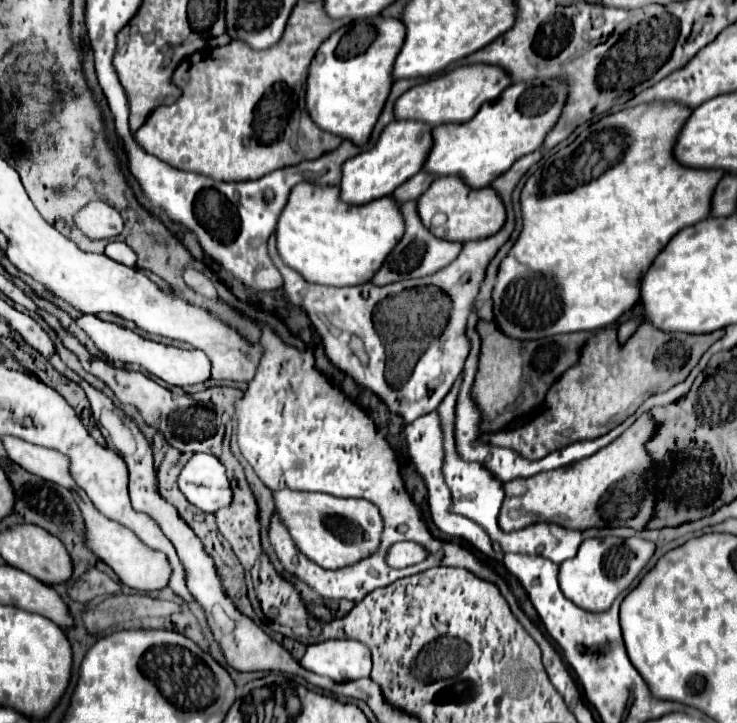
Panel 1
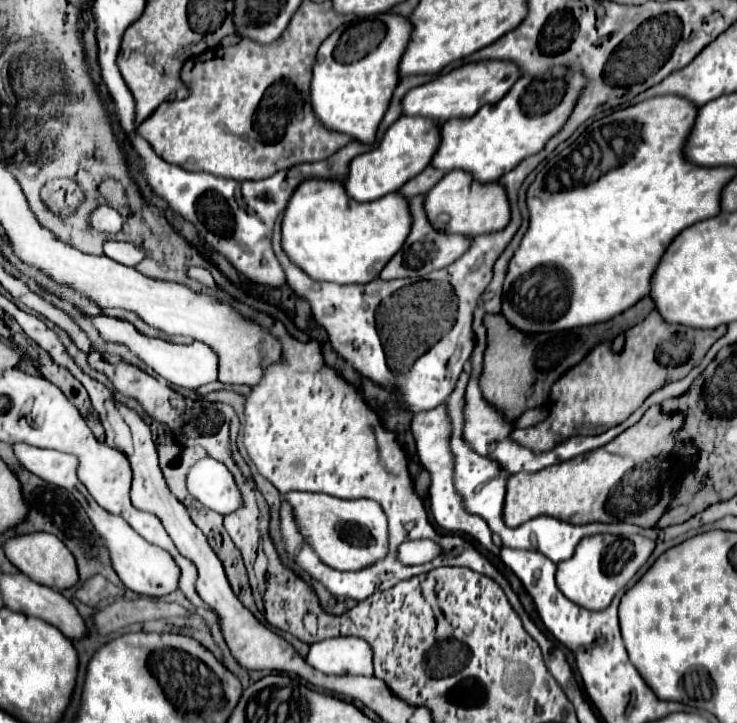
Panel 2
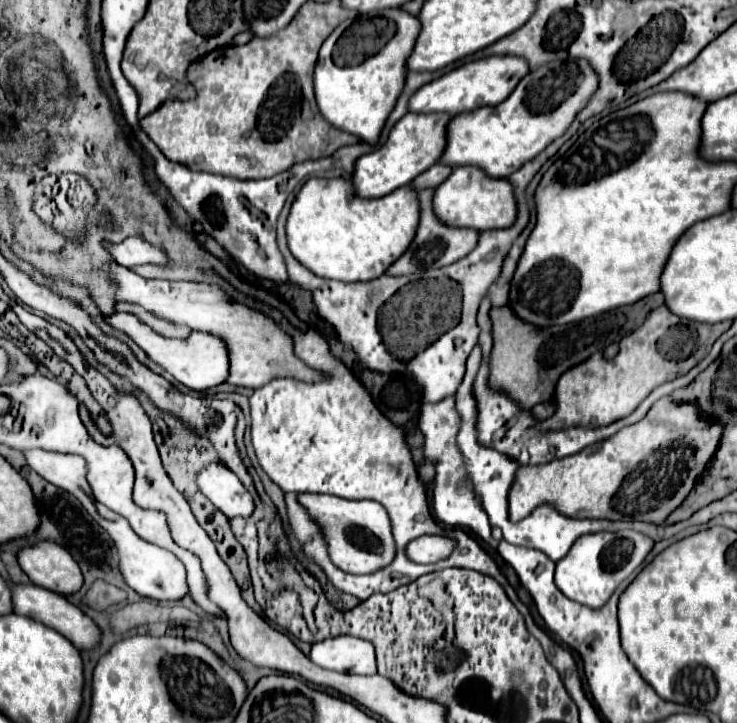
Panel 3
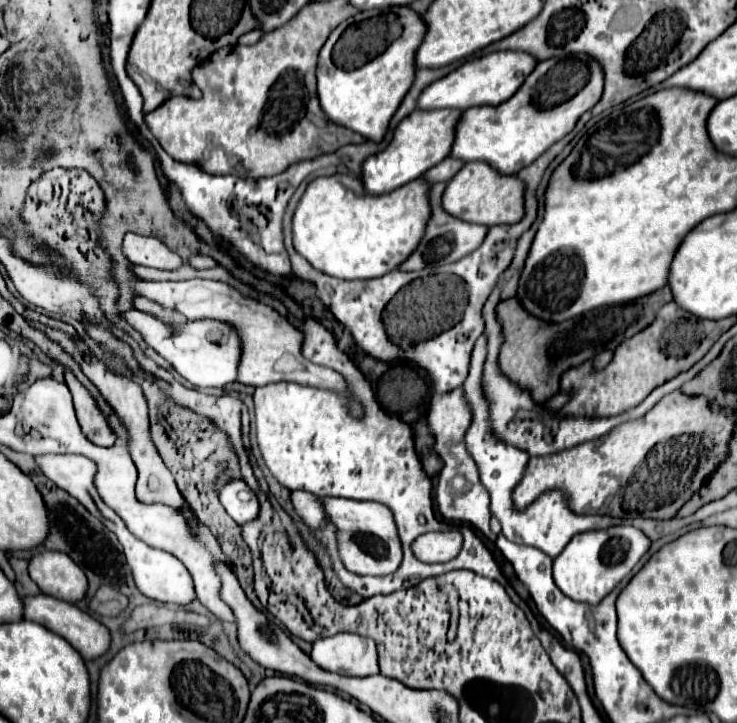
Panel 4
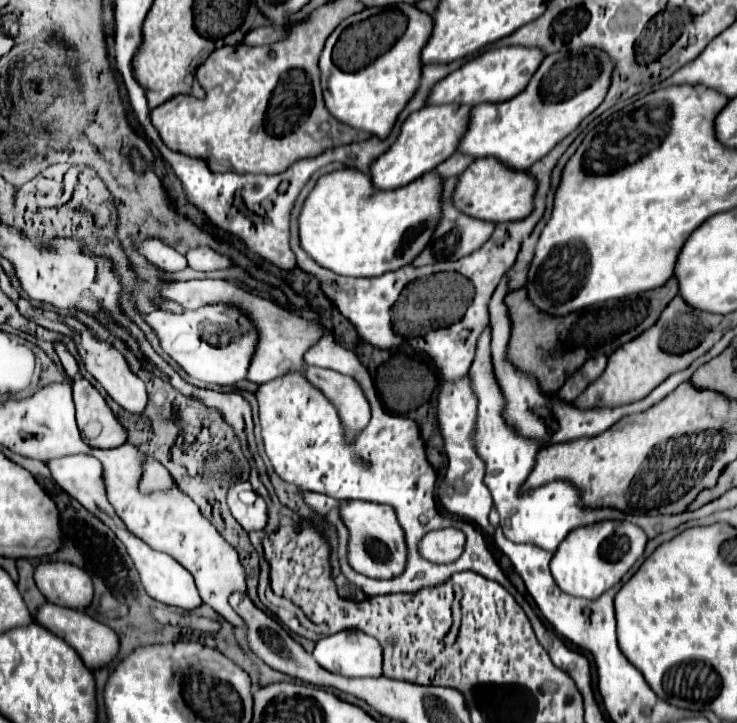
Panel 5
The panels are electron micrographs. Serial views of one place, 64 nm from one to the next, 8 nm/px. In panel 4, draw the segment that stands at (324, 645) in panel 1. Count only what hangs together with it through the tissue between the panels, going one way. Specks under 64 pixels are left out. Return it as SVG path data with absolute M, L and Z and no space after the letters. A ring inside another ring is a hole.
M348 632L316 640L312 660L324 670L346 676L374 676L380 672L376 642Z

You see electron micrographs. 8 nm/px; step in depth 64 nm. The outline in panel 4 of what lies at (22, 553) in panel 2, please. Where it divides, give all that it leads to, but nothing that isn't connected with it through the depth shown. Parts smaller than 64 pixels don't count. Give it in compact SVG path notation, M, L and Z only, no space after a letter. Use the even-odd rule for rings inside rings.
M46 550L30 560L28 572L38 588L52 598L74 604L88 592L88 578L66 554Z

